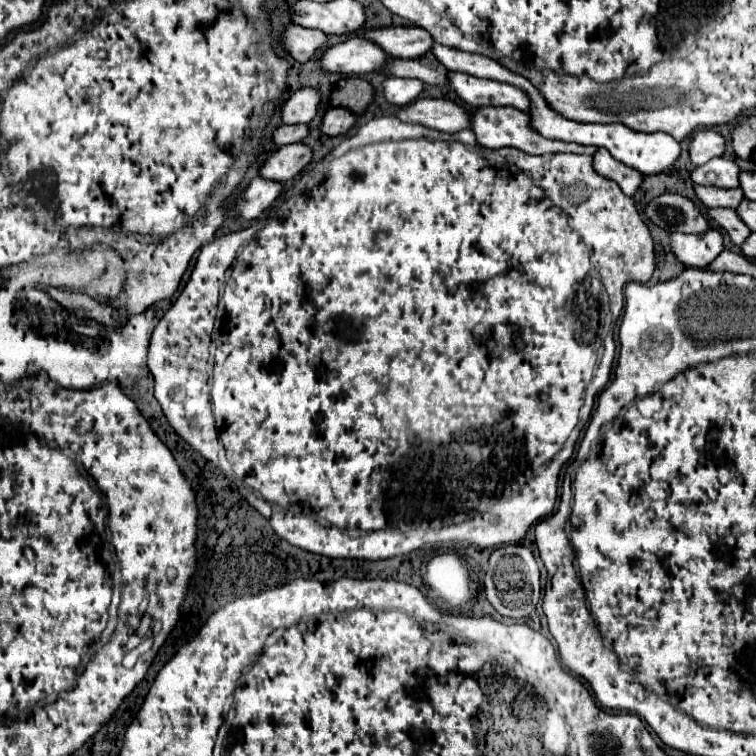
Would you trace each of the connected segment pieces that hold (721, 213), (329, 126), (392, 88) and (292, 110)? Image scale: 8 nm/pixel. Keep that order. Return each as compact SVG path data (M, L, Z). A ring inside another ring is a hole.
M711 208L709 216L731 236L731 242L737 246L741 246L751 236L751 230L747 230L745 222L731 208Z
M329 108L325 118L323 118L323 124L321 124L321 130L327 134L327 136L339 136L339 134L347 134L355 122L357 122L357 114L351 114L351 110L343 110L343 108Z
M393 76L393 78L387 78L383 82L383 92L385 92L385 98L391 104L407 106L423 92L423 82L409 80L409 78L395 78Z
M315 88L297 90L283 106L283 124L311 122L319 110L321 94Z

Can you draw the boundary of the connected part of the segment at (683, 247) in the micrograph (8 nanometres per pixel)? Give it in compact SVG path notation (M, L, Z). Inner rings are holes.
M707 230L705 234L671 234L671 244L675 256L691 268L707 268L721 250L723 234L721 230Z

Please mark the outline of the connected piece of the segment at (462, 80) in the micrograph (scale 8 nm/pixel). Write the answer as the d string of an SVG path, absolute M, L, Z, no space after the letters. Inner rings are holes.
M449 72L449 86L471 108L513 106L517 110L527 112L531 106L527 92L519 90L517 86L507 86L503 82L491 82L491 80L483 80L483 78L471 78L471 74Z

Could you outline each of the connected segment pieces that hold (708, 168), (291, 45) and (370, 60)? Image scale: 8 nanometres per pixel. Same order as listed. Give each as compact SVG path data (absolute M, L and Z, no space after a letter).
M713 158L711 162L695 168L691 172L695 184L717 186L717 188L737 188L739 186L739 166L729 158Z
M291 24L283 38L285 50L289 50L291 56L299 62L309 62L325 42L327 42L327 34L319 30L303 28L299 24Z
M353 36L347 42L331 46L321 56L321 66L329 72L343 72L343 74L367 74L387 66L391 60L389 54L383 54L379 46L375 46L367 38Z

